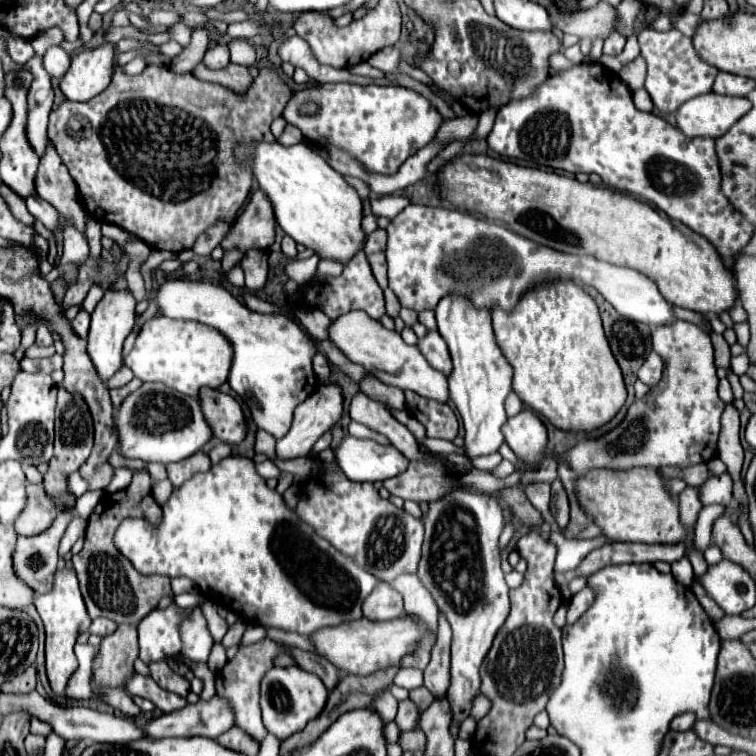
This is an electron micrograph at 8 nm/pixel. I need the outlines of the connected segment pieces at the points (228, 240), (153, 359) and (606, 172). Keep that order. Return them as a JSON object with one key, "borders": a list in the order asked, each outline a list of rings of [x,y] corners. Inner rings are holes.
{"borders":[[[[255,190],[243,214],[231,226],[229,234],[223,238],[221,244],[225,250],[233,246],[239,246],[243,252],[247,252],[253,246],[269,250],[269,246],[275,240],[275,226],[277,222],[269,198],[265,196],[265,192]]],[[[165,316],[151,318],[143,324],[133,350],[125,358],[125,366],[129,366],[143,382],[163,382],[165,386],[187,396],[197,396],[203,386],[219,388],[227,382],[231,362],[233,346],[219,330],[201,322],[173,320]]],[[[579,64],[573,70],[563,70],[551,76],[533,96],[525,100],[513,100],[497,112],[495,126],[487,136],[489,148],[501,156],[529,160],[547,168],[565,172],[599,174],[609,188],[637,196],[657,208],[669,218],[683,222],[693,232],[705,236],[721,258],[737,254],[745,248],[755,232],[753,224],[737,212],[729,198],[721,192],[721,168],[715,152],[713,138],[687,138],[677,126],[671,126],[653,112],[641,112],[631,100],[631,90],[619,80],[615,72],[601,68],[599,64]]]]}

